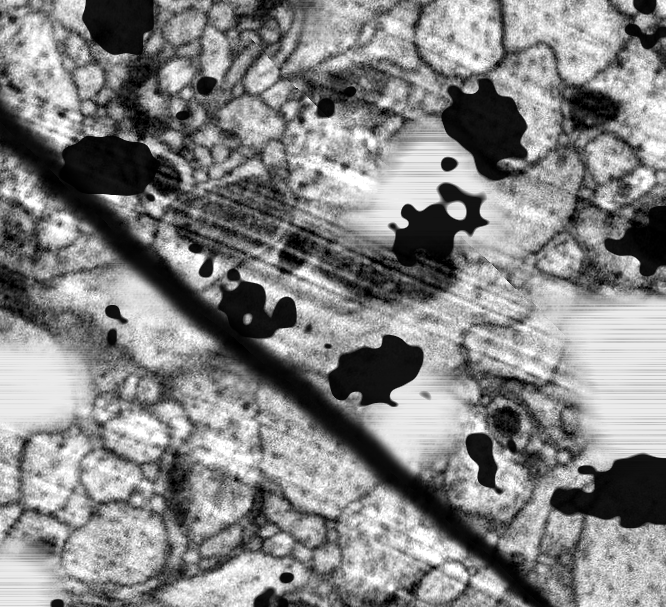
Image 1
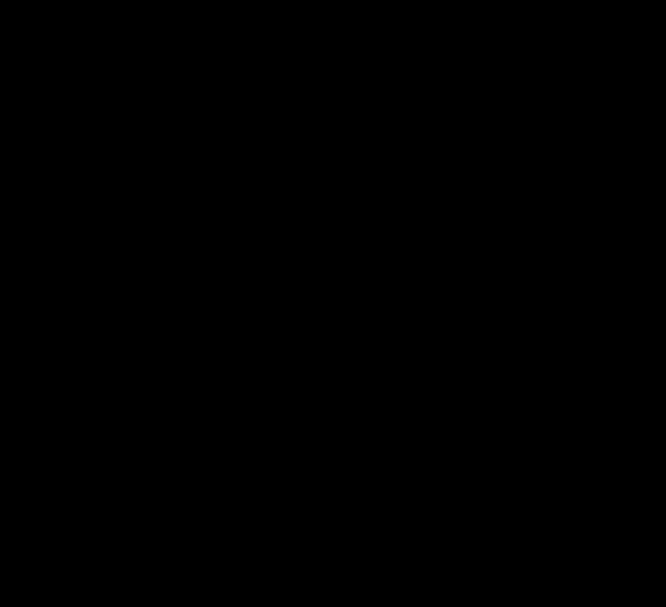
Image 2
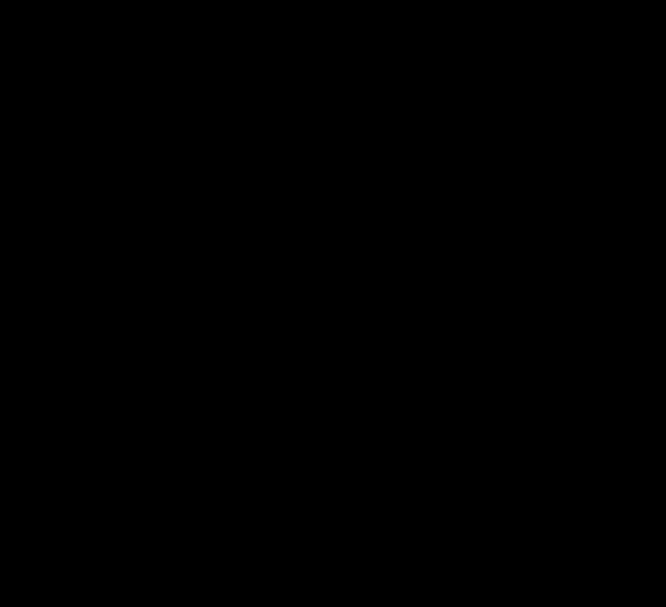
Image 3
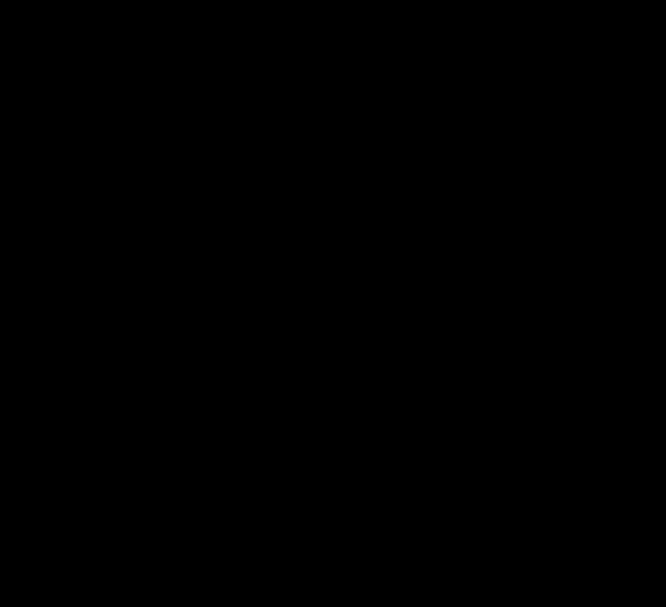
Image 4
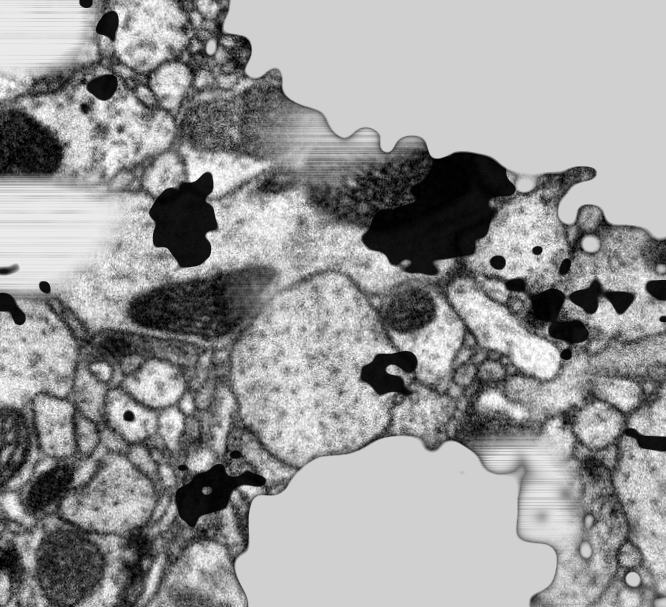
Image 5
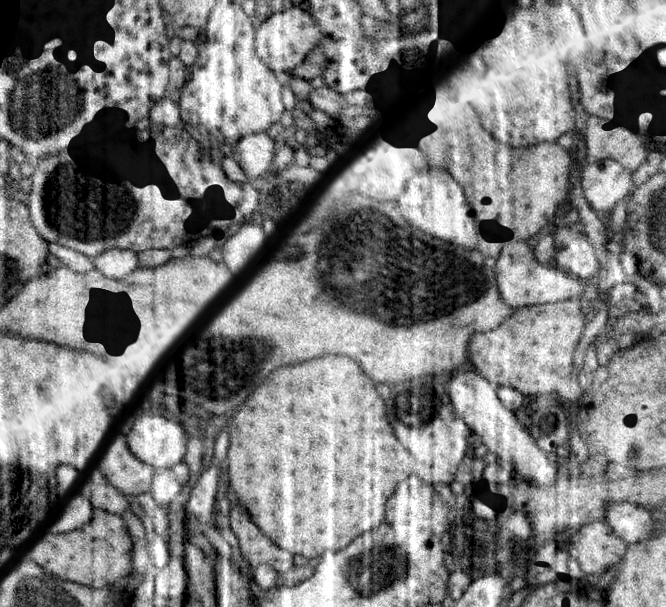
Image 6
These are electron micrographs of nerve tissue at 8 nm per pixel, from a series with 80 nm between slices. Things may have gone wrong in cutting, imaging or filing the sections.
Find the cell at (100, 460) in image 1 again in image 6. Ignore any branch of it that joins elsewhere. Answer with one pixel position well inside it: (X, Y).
(128, 475)

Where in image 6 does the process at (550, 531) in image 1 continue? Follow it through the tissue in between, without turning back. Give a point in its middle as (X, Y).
(595, 546)

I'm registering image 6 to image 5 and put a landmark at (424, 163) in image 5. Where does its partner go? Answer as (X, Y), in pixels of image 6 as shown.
(447, 259)

